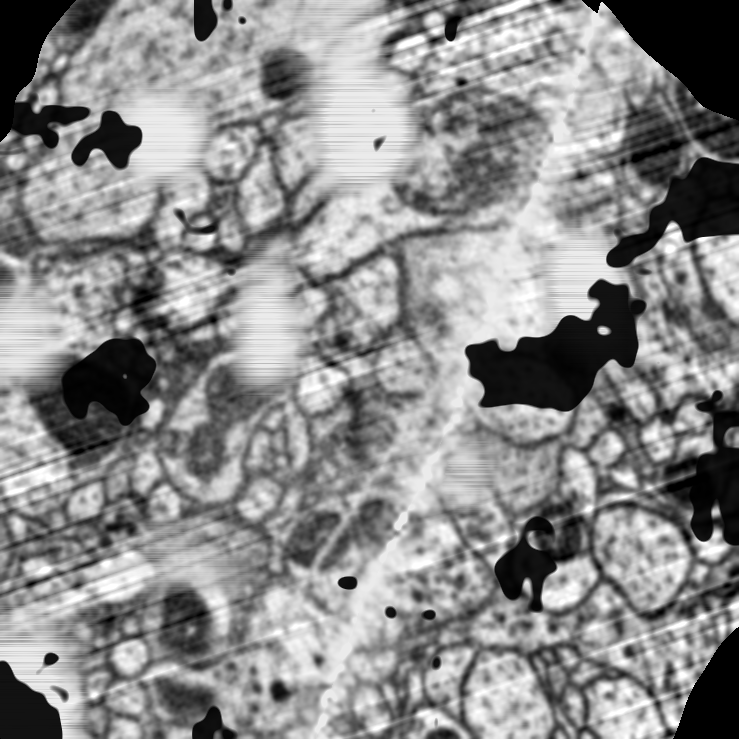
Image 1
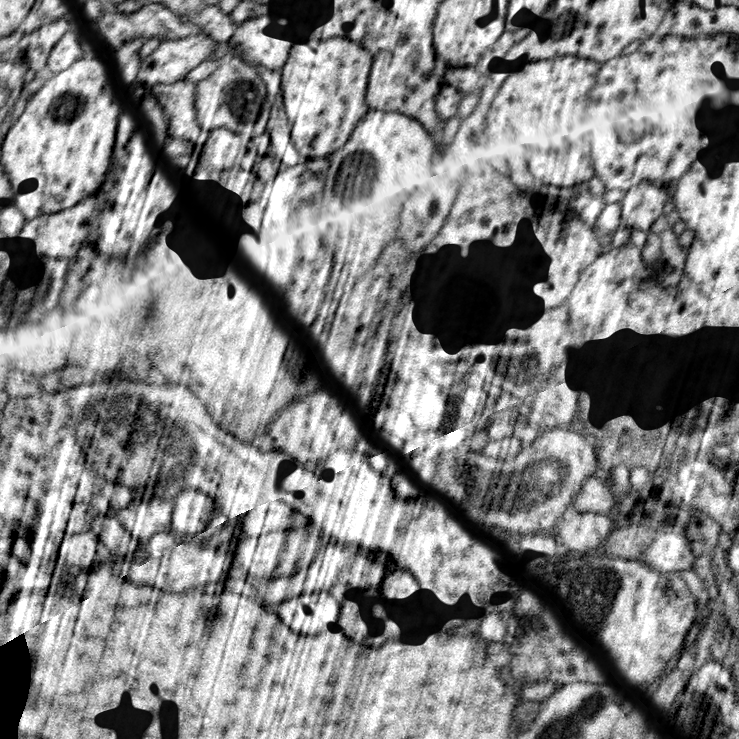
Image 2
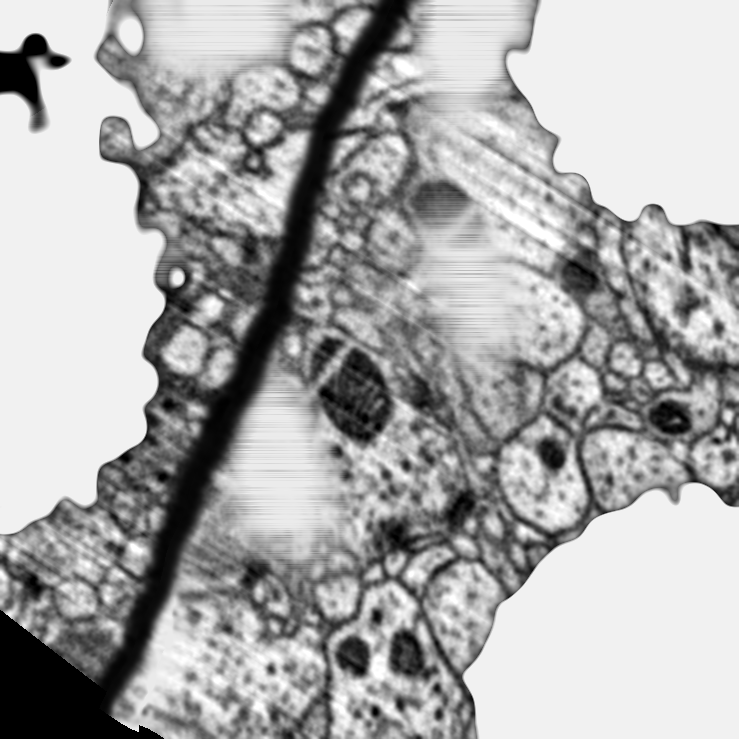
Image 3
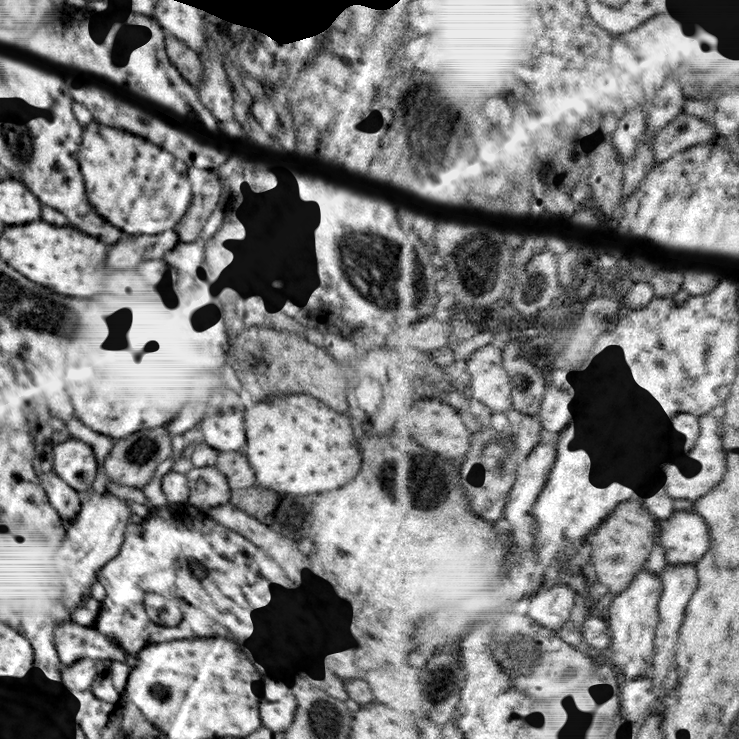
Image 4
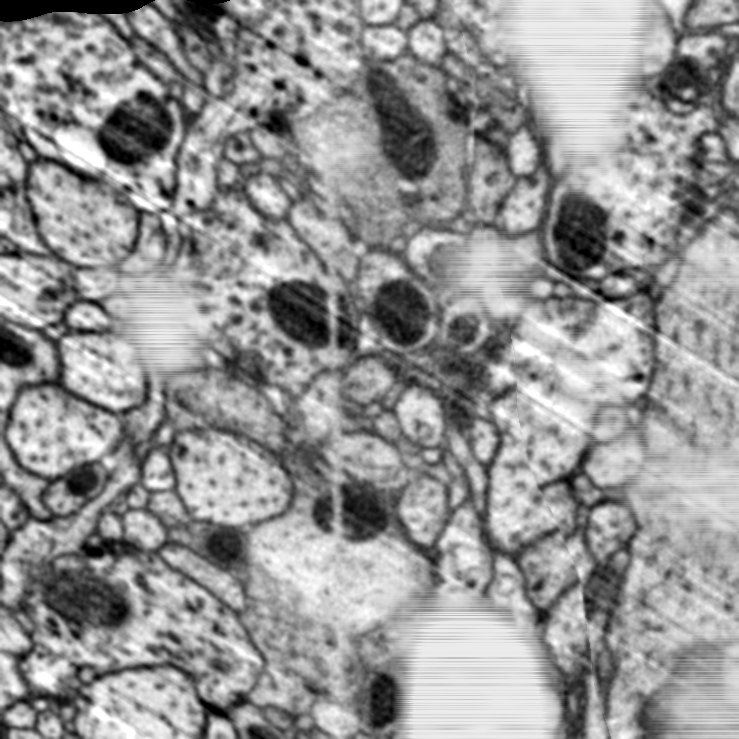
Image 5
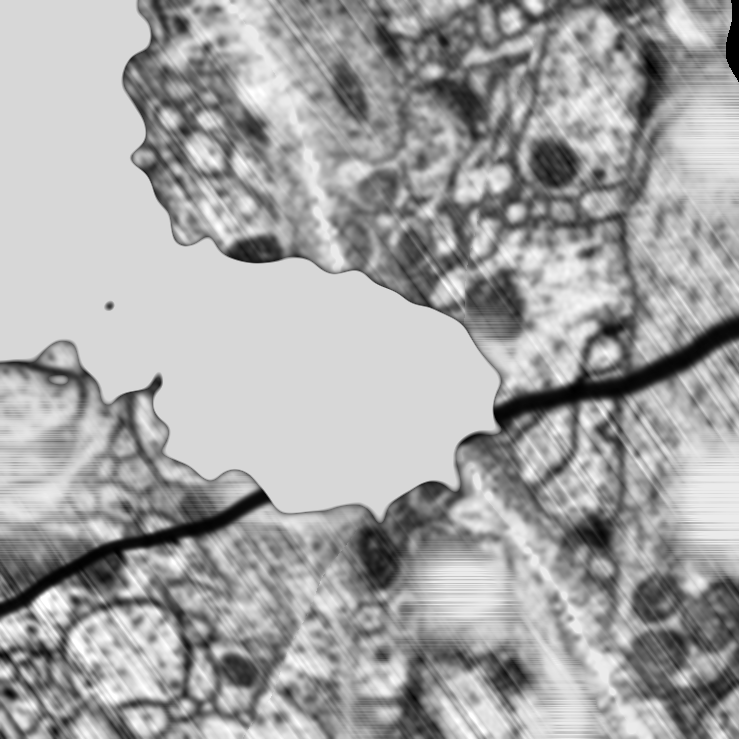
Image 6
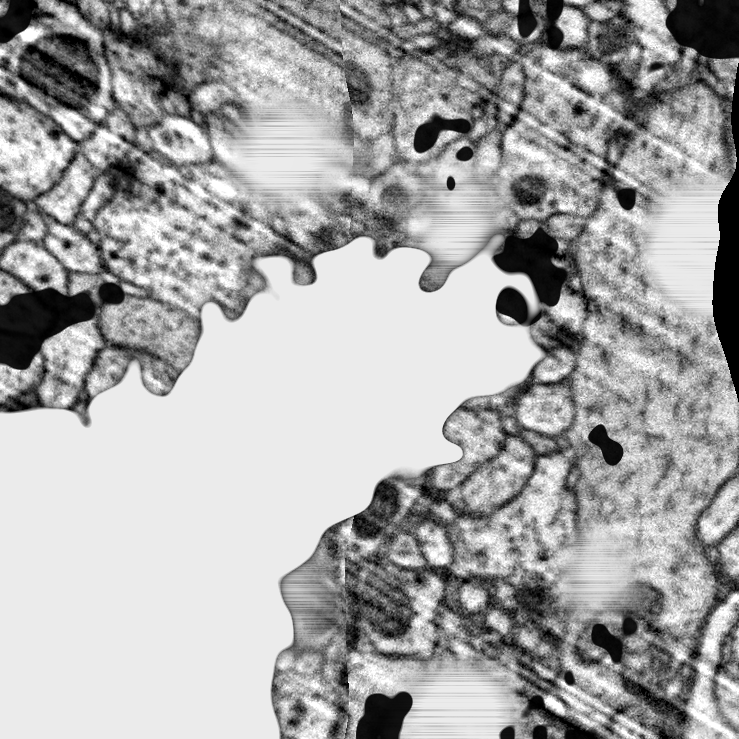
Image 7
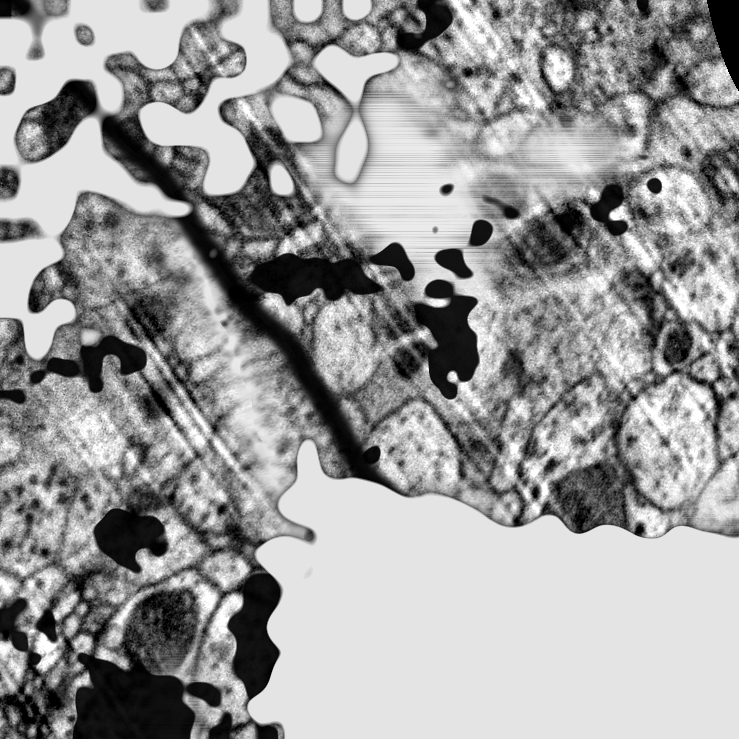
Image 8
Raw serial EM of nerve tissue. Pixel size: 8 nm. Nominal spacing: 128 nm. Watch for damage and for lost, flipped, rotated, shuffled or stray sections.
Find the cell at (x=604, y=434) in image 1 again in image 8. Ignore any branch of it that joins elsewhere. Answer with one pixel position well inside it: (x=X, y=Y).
(x=507, y=507)

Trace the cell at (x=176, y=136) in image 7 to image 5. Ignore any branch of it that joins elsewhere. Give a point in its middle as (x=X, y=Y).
(x=268, y=198)

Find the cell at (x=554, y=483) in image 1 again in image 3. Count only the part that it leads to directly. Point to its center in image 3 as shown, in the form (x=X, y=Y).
(x=505, y=397)

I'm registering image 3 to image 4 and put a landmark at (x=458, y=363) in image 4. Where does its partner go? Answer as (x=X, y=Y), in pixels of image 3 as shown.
(x=332, y=275)

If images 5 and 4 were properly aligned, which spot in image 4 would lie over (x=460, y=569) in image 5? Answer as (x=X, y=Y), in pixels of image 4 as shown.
(x=524, y=538)

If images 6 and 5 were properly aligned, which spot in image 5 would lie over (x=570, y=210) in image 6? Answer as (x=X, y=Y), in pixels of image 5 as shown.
(x=596, y=288)

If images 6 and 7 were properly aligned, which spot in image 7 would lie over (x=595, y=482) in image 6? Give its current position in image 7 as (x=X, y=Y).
(x=542, y=537)

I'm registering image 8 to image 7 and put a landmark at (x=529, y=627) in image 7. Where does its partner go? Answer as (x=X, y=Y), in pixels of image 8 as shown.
(x=571, y=5)

